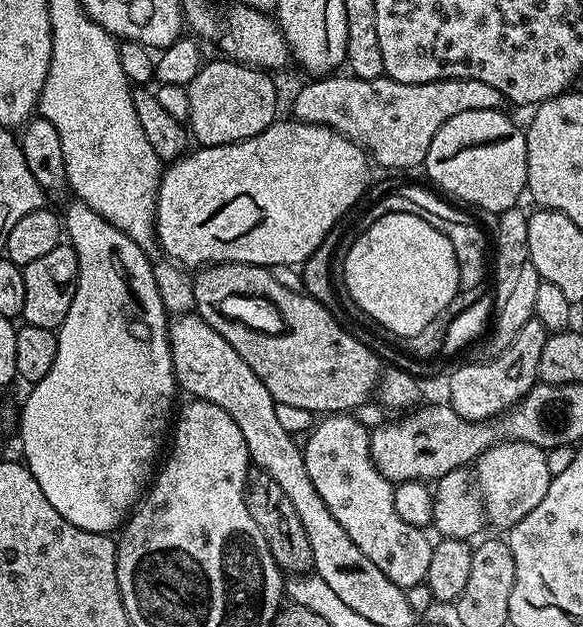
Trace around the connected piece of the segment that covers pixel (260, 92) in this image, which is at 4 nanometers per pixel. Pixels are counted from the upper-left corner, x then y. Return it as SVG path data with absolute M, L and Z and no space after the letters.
M217 58L218 60L207 59L203 63L202 68L196 74L196 78L192 78L192 82L186 85L186 93L188 94L188 114L190 115L188 121L189 131L192 133L193 139L194 136L198 139L197 143L204 148L211 148L212 146L224 146L225 144L238 144L242 140L247 140L252 138L256 134L260 134L263 130L266 129L269 124L274 123L276 119L276 113L274 111L278 108L278 88L274 85L273 75L267 74L263 69L252 68L248 64L240 64L237 60L231 60L229 58Z

